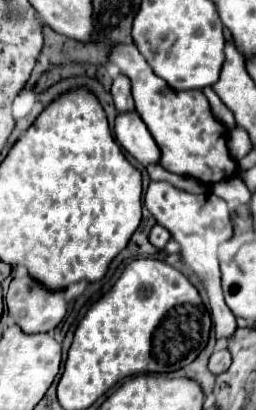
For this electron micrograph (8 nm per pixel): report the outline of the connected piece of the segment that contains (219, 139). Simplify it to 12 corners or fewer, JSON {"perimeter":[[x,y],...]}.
{"perimeter":[[134,44],[108,62],[130,78],[162,168],[208,186],[236,176],[226,126],[202,90],[178,92]]}

